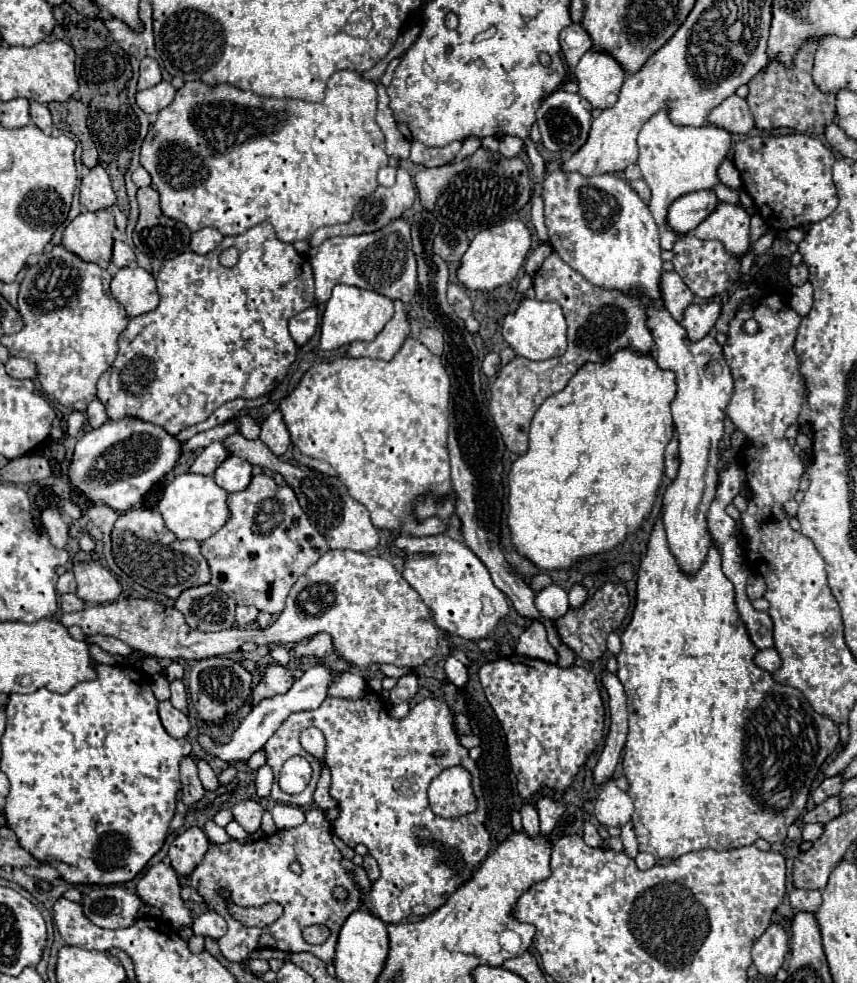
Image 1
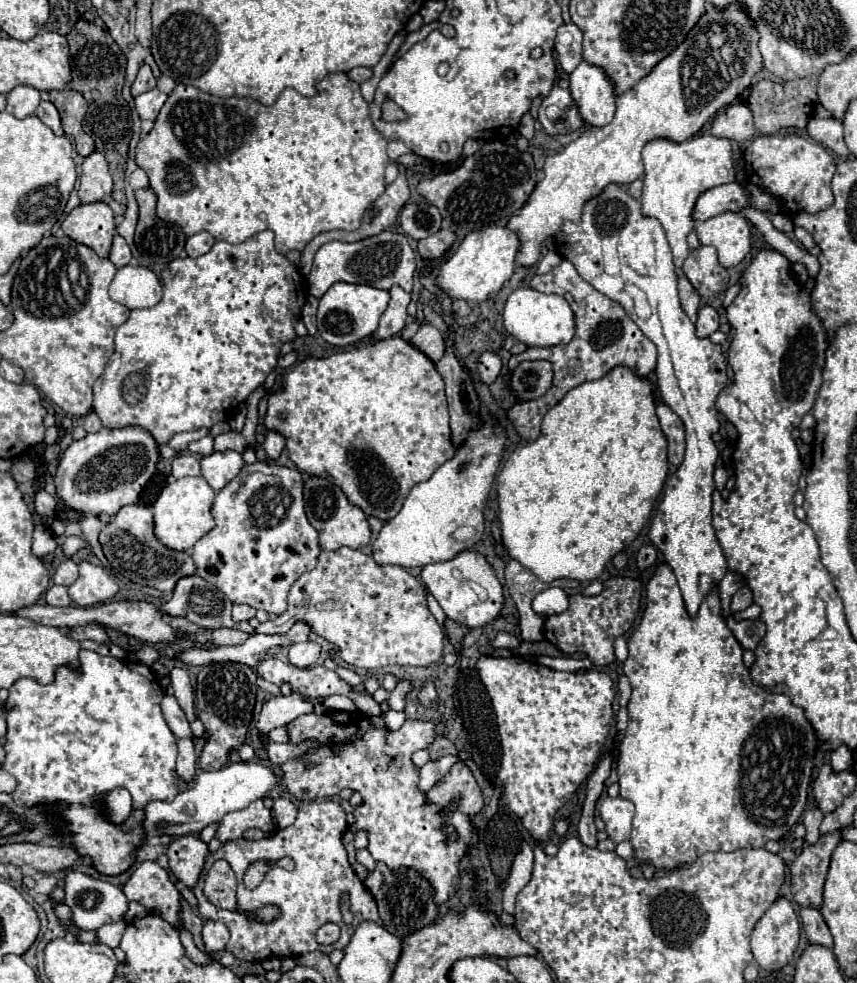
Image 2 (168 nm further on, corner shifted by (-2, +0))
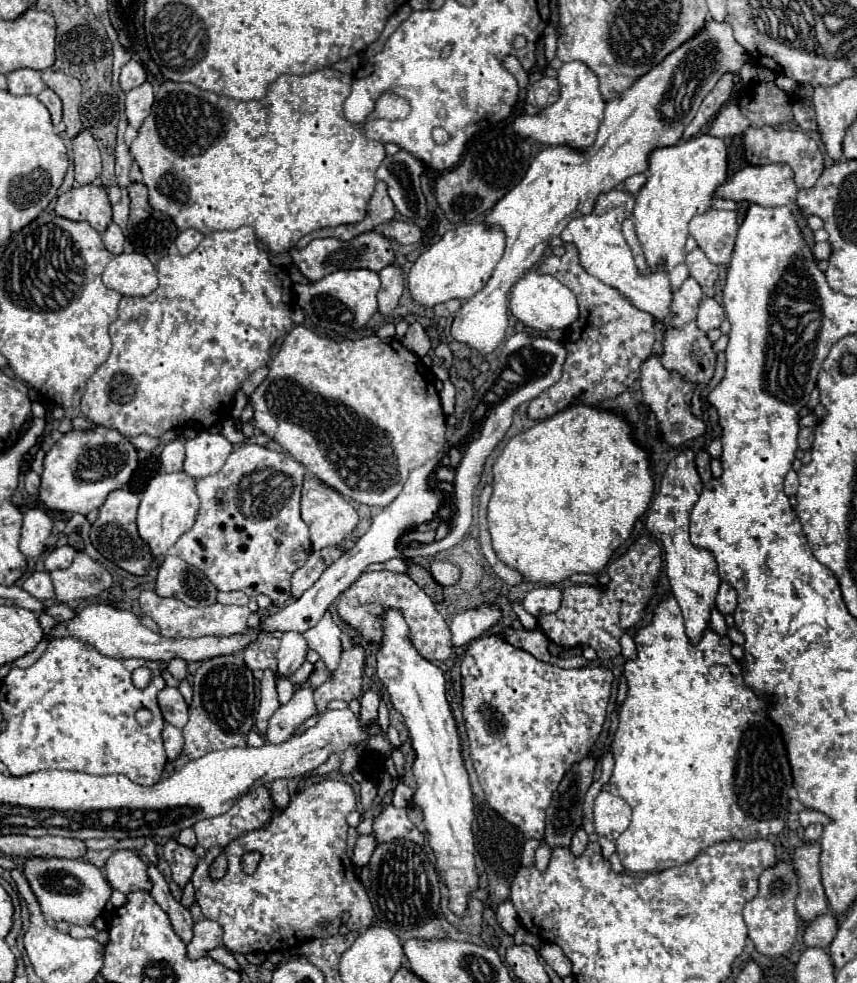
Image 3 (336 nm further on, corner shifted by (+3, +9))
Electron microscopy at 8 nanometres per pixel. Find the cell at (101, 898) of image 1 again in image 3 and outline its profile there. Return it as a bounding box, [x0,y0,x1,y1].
[25,859,111,925]

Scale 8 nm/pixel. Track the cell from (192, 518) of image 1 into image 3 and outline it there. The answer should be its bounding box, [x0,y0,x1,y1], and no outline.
[137,473,201,557]

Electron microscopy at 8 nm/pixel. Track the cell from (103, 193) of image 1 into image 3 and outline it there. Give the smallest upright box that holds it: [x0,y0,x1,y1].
[73,131,101,185]

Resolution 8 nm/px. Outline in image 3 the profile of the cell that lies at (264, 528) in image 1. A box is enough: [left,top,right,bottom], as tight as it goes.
[175,443,311,607]

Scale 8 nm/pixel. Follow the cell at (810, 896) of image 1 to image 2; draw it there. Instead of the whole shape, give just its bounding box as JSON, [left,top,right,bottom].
[800,908,834,948]

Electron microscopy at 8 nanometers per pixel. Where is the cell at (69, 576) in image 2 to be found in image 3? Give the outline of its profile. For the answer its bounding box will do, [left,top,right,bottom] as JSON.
[45,545,75,571]

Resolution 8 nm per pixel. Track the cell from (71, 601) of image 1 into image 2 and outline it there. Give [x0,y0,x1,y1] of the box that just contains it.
[44,584,72,606]

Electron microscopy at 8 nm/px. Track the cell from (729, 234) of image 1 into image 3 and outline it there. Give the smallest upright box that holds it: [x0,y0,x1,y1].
[689,209,739,265]

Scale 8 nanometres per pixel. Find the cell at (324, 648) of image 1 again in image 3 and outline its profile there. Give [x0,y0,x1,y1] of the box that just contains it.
[277,633,307,675]

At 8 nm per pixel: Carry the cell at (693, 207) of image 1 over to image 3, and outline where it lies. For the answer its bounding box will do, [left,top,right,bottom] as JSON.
[715,165,799,207]

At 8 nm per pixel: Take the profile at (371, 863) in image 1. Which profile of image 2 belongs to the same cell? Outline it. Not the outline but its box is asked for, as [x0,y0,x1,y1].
[364,862,438,938]

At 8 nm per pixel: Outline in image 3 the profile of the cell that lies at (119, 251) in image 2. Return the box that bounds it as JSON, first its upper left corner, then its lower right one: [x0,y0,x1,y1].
[101,223,126,255]

